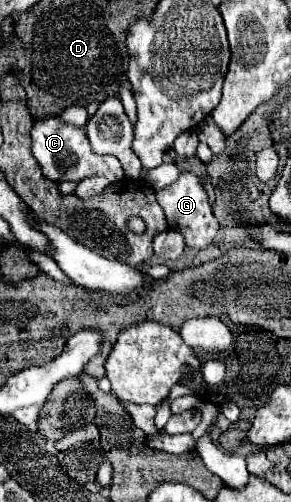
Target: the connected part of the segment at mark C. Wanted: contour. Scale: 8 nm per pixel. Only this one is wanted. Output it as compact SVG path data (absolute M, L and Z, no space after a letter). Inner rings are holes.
M44 117L34 121L30 135L32 135L32 155L38 159L42 173L52 181L58 183L82 181L84 177L92 177L92 175L106 175L106 178L114 183L124 178L124 169L120 161L114 159L112 155L96 155L90 149L84 129L80 127L66 125L58 117Z

